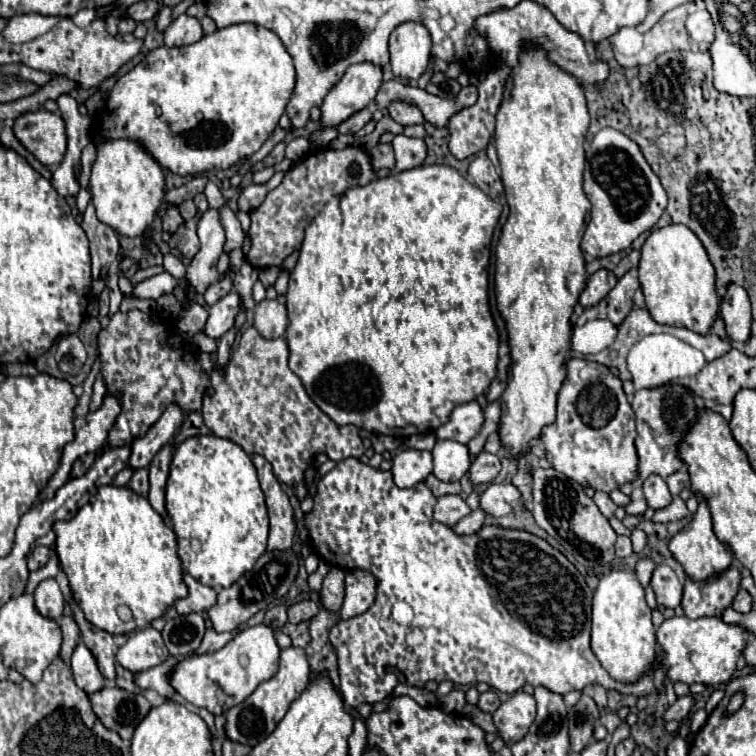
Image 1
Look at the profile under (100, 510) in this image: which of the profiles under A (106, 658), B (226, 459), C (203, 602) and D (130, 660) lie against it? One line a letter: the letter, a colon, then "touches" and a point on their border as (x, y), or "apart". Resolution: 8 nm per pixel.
A: touches (88, 620)
B: touches (177, 547)
C: touches (186, 587)
D: touches (138, 629)

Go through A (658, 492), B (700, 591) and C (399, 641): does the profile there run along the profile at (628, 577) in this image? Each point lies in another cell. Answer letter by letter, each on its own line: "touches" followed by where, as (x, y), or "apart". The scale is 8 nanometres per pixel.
A: apart
B: apart
C: touches (598, 658)

